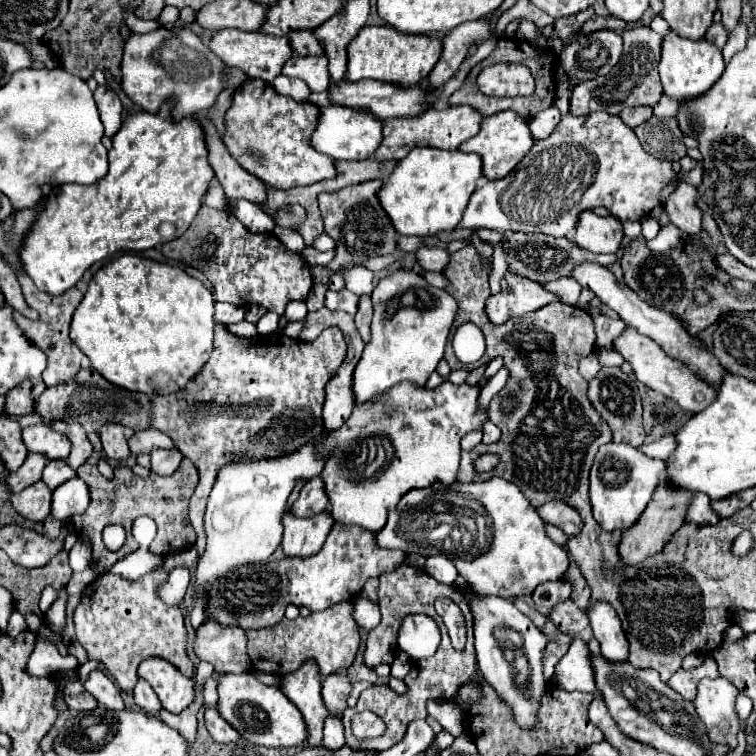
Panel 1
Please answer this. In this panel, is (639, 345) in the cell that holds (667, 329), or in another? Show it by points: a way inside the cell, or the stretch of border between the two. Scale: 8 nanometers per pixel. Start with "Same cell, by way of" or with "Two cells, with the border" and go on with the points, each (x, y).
Two cells, with the border (626, 326), (633, 327), (641, 334), (654, 339), (671, 358), (686, 364), (687, 368), (696, 376)

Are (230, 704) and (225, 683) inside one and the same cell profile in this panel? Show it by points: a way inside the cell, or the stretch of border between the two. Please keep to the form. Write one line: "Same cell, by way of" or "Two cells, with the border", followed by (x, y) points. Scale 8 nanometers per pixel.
Same cell, by way of (233, 694)

